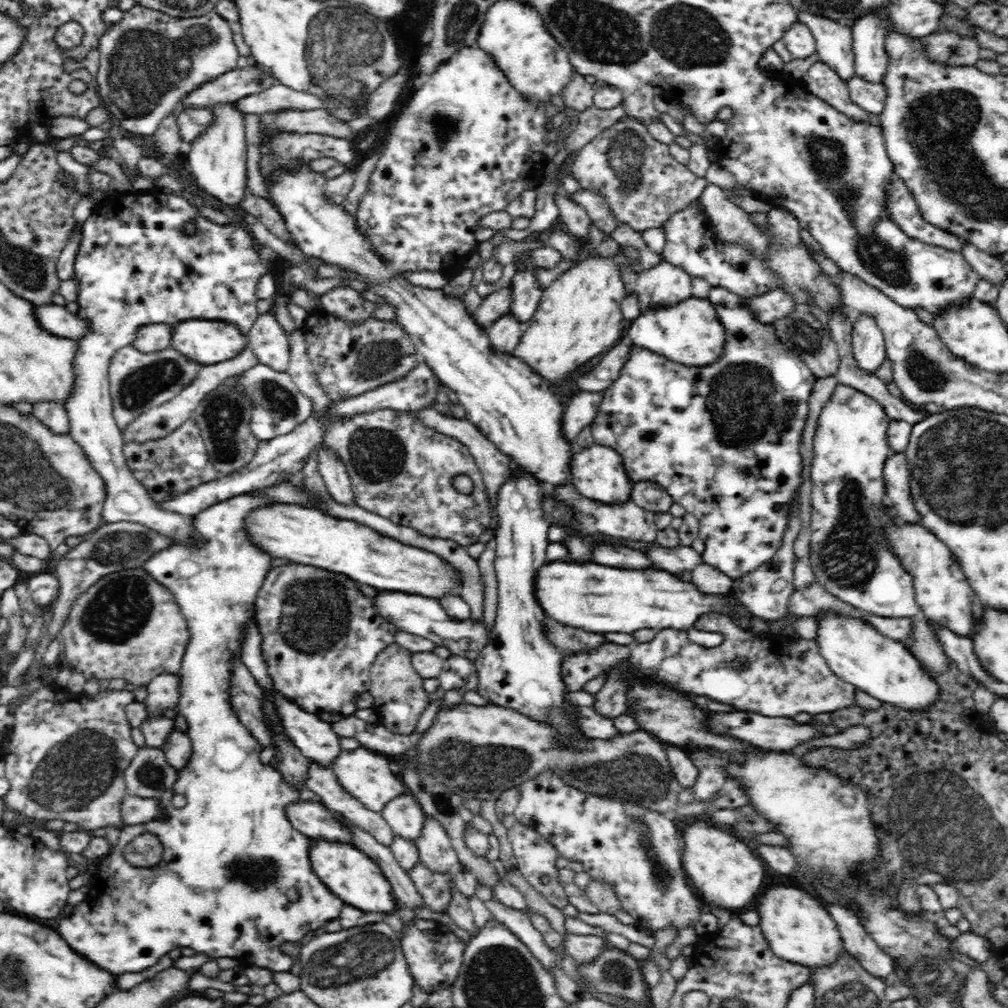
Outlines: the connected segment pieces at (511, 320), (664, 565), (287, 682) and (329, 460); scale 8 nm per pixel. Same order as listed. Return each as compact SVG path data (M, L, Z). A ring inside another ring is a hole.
M508 312L496 319L487 328L487 333L496 350L512 353L526 332L526 328L528 328L528 322L522 323Z
M656 542L644 551L646 556L654 563L654 568L678 575L684 570L691 572L703 562L702 554L698 553L692 546L678 545L674 548L666 548Z
M298 562L274 568L265 578L254 608L259 633L262 634L259 649L275 690L286 701L294 702L311 715L332 724L358 710L356 701L369 690L367 672L370 666L379 653L395 643L395 634L399 630L378 614L374 600L362 594L354 580L336 572L324 576L318 576L318 572L328 570Z
M321 451L317 458L318 471L331 498L338 503L352 506L356 503L356 497L354 497L354 491L351 487L351 480L343 462L336 460L336 458L337 456L333 452Z

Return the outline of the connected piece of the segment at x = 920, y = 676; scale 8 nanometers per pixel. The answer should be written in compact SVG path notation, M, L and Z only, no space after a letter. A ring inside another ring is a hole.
M828 610L820 612L818 621L818 636L815 643L819 647L819 654L826 660L827 665L843 682L853 685L856 689L868 693L880 702L896 703L909 711L920 711L935 702L937 687L931 678L924 673L921 663L906 649L902 641L894 641L882 634L861 616L849 616L845 612Z

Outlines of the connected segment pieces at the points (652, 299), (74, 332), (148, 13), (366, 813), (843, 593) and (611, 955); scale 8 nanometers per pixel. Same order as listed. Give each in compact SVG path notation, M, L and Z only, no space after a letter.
M669 260L638 274L635 290L640 307L673 304L691 296L692 277Z
M56 303L32 304L36 320L46 333L76 340L84 334L84 322L64 305Z
M136 3L124 12L119 23L112 25L100 35L100 70L97 83L100 84L101 106L116 116L120 127L130 136L149 139L156 133L166 112L175 112L177 106L198 87L218 78L221 74L237 68L239 52L229 21L215 10L194 17L171 16L159 10Z
M309 761L305 786L321 796L321 802L328 809L342 813L348 821L366 830L378 842L388 847L393 843L395 834L381 813L368 809L348 793L330 767Z
M838 382L833 394L822 408L813 437L808 563L818 584L846 605L852 605L854 609L870 610L870 614L874 614L875 617L924 619L926 616L915 599L911 575L903 568L898 557L890 554L890 550L886 550L886 542L882 542L882 534L878 534L878 526L886 522L888 513L894 515L891 509L882 512L878 505L882 502L882 498L887 502L883 466L891 452L887 441L890 420L877 400L846 383Z
M607 945L590 960L590 964L580 966L578 972L588 982L588 988L600 994L644 1004L649 996L649 986L640 968L640 960L632 958L630 953Z

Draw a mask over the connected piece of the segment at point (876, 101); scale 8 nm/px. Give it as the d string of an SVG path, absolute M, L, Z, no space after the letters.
M854 74L847 80L850 99L864 112L879 115L885 105L886 89L883 84L866 81Z

